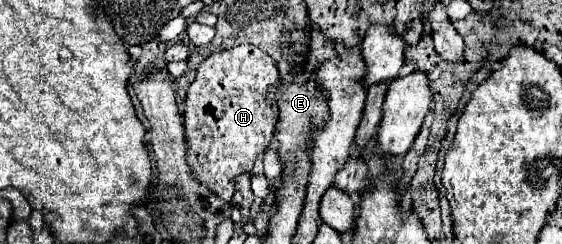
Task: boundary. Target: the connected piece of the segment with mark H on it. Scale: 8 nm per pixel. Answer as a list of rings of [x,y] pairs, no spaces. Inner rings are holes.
[[[241,44],[241,46],[207,56],[197,70],[195,82],[187,88],[187,100],[185,100],[185,106],[187,106],[185,108],[185,136],[189,144],[187,162],[193,174],[203,182],[203,186],[213,190],[225,202],[231,202],[235,194],[235,178],[241,172],[249,172],[253,168],[257,154],[265,152],[273,138],[277,112],[269,104],[267,94],[269,94],[269,86],[275,82],[279,82],[279,70],[273,58],[257,46]]]

